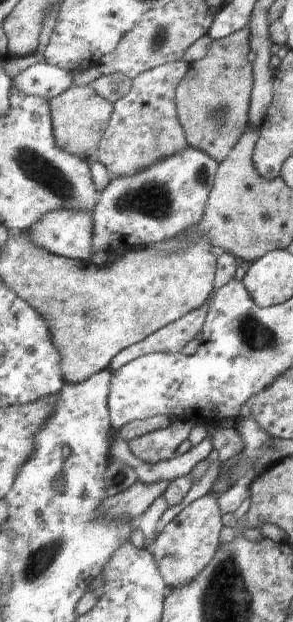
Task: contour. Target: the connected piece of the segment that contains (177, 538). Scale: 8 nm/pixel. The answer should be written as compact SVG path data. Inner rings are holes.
M208 493L190 503L160 531L150 549L154 551L153 555L169 589L187 585L208 565L221 543L219 538L223 529L222 517L217 497Z

